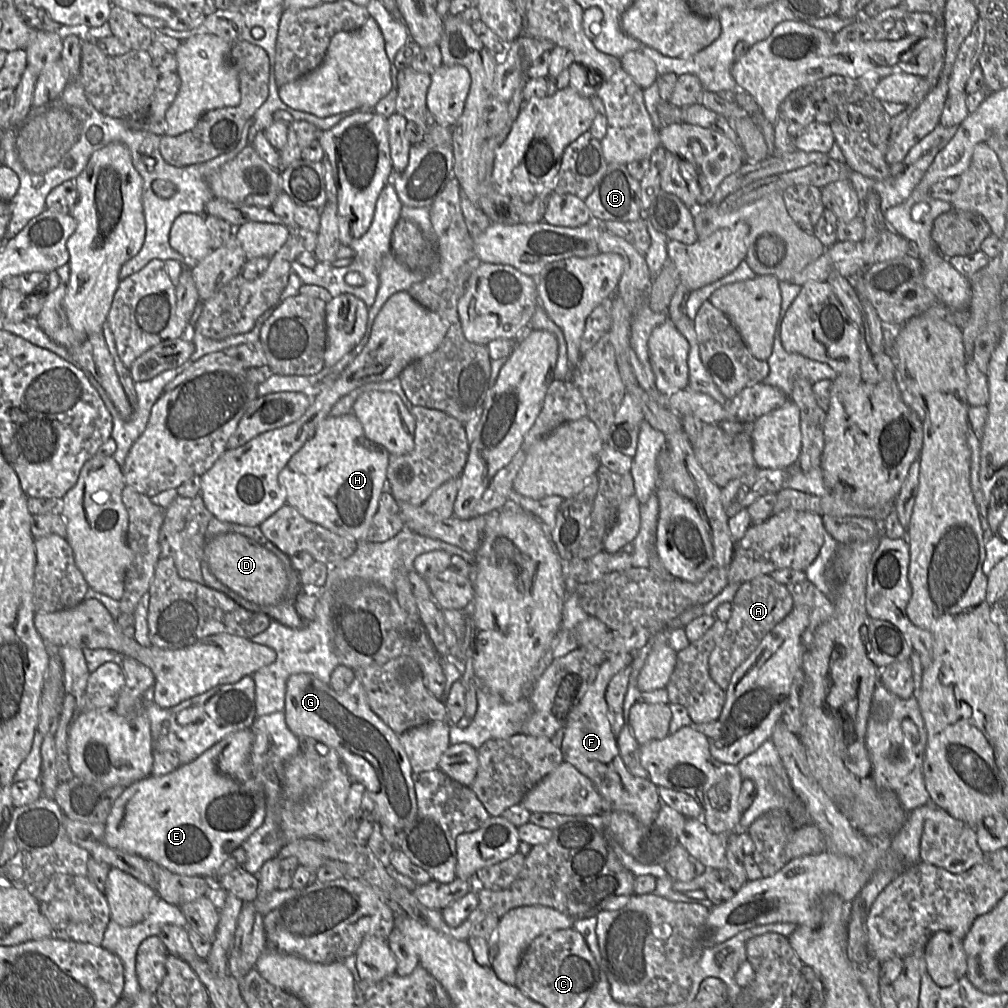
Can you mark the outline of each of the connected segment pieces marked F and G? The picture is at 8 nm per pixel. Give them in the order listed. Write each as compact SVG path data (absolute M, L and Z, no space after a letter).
M631 656L629 659L627 659L627 660L620 666L620 668L609 678L609 680L608 680L608 682L607 682L607 684L606 684L606 687L605 687L604 692L602 692L602 689L591 689L592 686L593 686L593 684L594 684L594 682L592 682L592 683L590 684L590 686L588 687L588 690L587 690L586 694L584 695L584 697L582 698L582 700L581 700L581 702L580 702L580 704L579 704L579 707L578 707L577 711L575 712L574 716L566 723L565 727L563 728L563 730L564 730L564 736L563 736L563 740L562 740L562 743L561 743L560 750L561 750L561 752L562 752L563 761L564 761L564 762L568 762L568 763L572 764L580 773L582 773L583 775L585 775L586 777L588 777L588 778L592 781L592 783L593 783L594 786L596 787L597 791L599 792L599 794L600 794L600 795L602 796L602 798L604 799L605 804L606 804L606 807L607 807L608 810L627 812L627 813L631 814L632 816L634 816L634 817L635 817L639 822L641 822L643 825L650 825L650 824L652 824L652 823L654 822L654 820L656 819L656 817L657 817L657 815L658 815L658 812L659 812L659 809L660 809L660 807L661 807L661 801L660 801L660 797L659 797L659 793L658 793L658 786L655 785L648 777L643 778L643 777L634 776L634 775L631 774L630 771L627 769L627 767L626 767L626 765L624 764L624 762L623 762L623 760L622 760L622 758L621 758L621 756L620 756L620 753L619 753L619 748L618 748L617 740L616 740L617 737L613 734L612 729L611 729L611 724L610 724L610 722L609 722L609 720L608 720L608 707L607 707L607 703L606 703L606 700L605 700L605 692L606 692L607 686L608 686L608 684L609 684L611 678L612 678L615 674L617 674L619 671L621 671L622 669L624 669L625 667L627 667L628 665L631 665L631 664L633 663L633 661L634 661L634 658L633 658L633 656Z
M293 674L286 683L285 722L290 731L300 739L313 739L335 750L339 755L352 782L362 784L372 794L376 805L377 822L396 829L404 829L417 815L417 798L414 788L413 771L409 758L400 742L400 735L395 733L370 708L366 692L355 677L349 687L341 692L333 690L311 674Z

